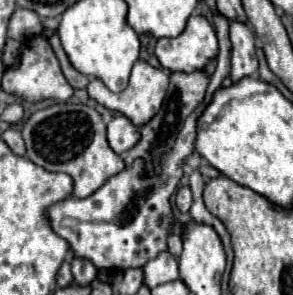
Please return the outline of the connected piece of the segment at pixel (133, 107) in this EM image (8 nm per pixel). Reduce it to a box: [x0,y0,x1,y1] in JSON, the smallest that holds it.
[88,59,168,127]

